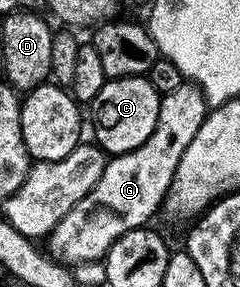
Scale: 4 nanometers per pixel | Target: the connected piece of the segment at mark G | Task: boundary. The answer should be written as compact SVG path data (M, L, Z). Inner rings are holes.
M189 80L182 81L180 88L173 92L161 95L160 116L156 116L152 136L148 136L140 148L115 154L107 161L100 180L92 184L92 192L77 202L72 212L49 234L49 253L66 264L97 262L105 259L112 244L116 244L124 232L143 229L149 223L146 221L163 207L176 168L188 144L192 144L192 136L200 132L207 113L208 103L202 89Z

